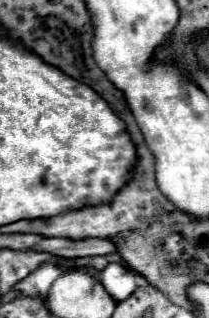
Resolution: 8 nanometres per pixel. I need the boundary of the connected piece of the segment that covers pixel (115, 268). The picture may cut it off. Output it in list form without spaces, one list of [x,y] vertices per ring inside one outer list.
[[[111,263],[101,271],[101,283],[105,287],[105,291],[115,299],[115,301],[123,301],[127,299],[141,283],[141,275],[127,269],[125,265],[119,263]]]

